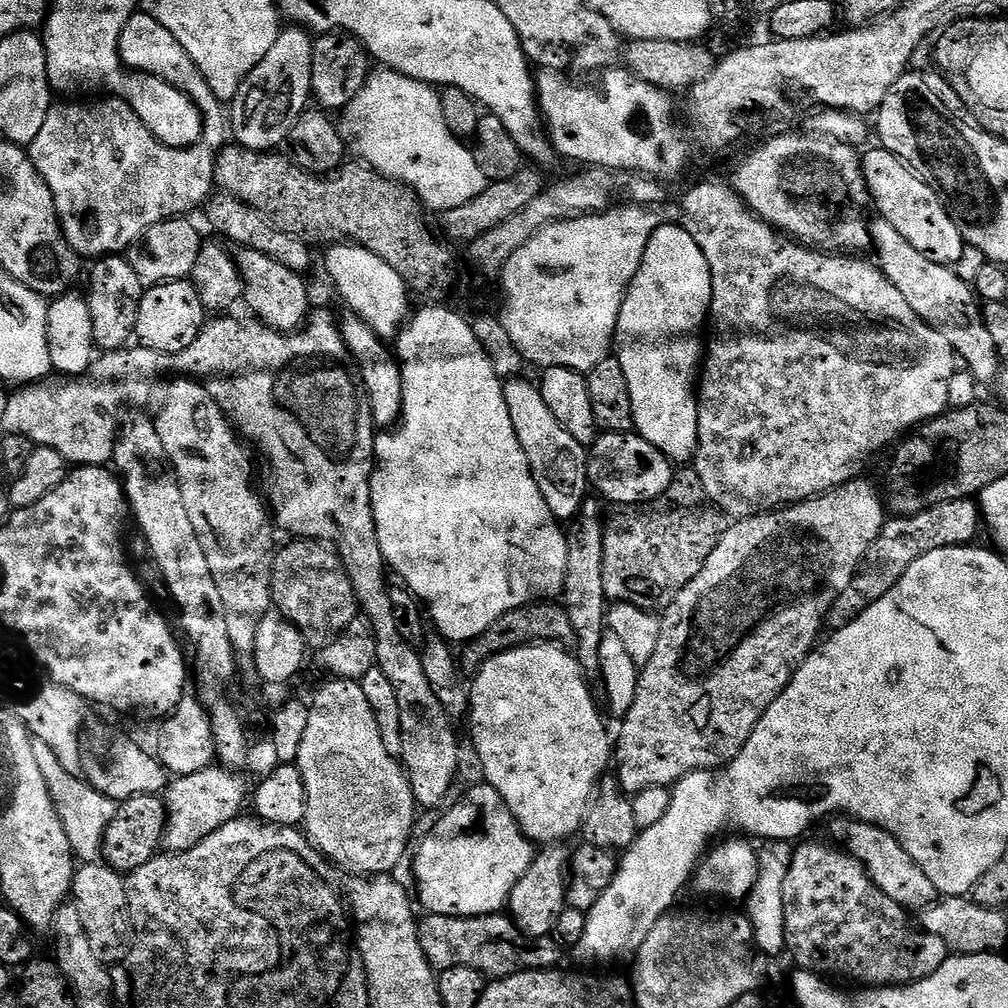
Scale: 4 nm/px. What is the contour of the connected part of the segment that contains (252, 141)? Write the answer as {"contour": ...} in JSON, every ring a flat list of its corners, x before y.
{"contour":[[288,27,280,31,266,58,256,61,254,70,250,70,250,74,236,91,236,97,230,101,230,132,231,135,236,135,233,136,235,143,242,148,255,152,279,149,279,144,291,137,292,128,309,107,314,40,303,27]]}

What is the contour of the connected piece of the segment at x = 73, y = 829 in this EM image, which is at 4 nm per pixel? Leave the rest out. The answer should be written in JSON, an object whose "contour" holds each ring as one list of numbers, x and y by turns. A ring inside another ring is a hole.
{"contour":[[32,738,31,746,33,755,36,755,37,765,41,769,42,778,46,779,47,788,63,806,64,829,70,838,73,856,81,863,97,863,102,856,106,828,113,821,118,807,117,801,102,795,87,781,64,768,58,762,54,750,50,749,42,738]]}

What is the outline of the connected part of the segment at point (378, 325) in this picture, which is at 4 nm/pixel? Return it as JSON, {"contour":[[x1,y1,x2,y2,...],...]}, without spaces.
{"contour":[[341,242,331,245,325,252,328,253,324,256,324,268,328,271,337,294,344,299,344,306,362,322,366,322,366,326,370,326,370,330,374,330,374,334,378,334,381,340,395,341,410,316,410,289,402,274,398,274,398,270,394,270,390,262,359,244]]}

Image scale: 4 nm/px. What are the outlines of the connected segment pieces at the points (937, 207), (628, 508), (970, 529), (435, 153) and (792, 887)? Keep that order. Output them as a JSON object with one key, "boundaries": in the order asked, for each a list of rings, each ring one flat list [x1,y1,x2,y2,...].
{"boundaries":[[[876,146,873,152,865,151,862,163,864,181,868,183,868,194,874,208,876,204,878,216,890,222,914,249,925,254,931,262,956,265,962,257,965,243,940,195,903,160,899,160,894,153,887,152,882,146]],[[684,466,673,475,670,486,658,498,645,504,618,504,607,513,602,546,602,586,606,586,609,601,633,604,648,612,663,613,678,598,678,594,706,566,706,558,718,546,726,527,725,513,706,494,702,478,695,467]],[[972,498,935,504,913,516,900,514,885,519,878,538,874,538,870,550,864,555,864,561,860,563,860,569,854,574,850,586,846,586,839,598,832,603,825,620,827,627,836,631,848,625,874,602,878,602,878,598,885,596,900,581,902,574,906,574,906,570,910,570,910,566,914,566,918,558,930,554,930,550,963,548,971,545,975,541,972,539,979,532,982,532,980,506]],[[380,66,377,69,377,72,376,69,369,71,364,89,342,112,342,128,350,140,352,135,356,152,360,155,357,157,370,165,375,172,414,189,425,209,432,211,433,208,433,213,436,214,450,210,455,204,470,202,470,198,482,194,486,183,482,169,475,160,473,149,461,137,454,135,450,126,446,126,446,118,442,118,440,92,433,85,410,78,395,68]],[[816,840,810,841,809,844,804,843,800,842,795,845,795,848,797,847,796,853,793,854,792,860,787,861,786,882,782,886,782,906,786,910,786,926,784,927,786,930,786,948,789,953,792,951,793,958,800,963,797,965,803,971,815,972,825,978,837,976,840,980,853,980,856,986,886,988,913,984,922,978,930,978,930,974,934,974,934,970,938,970,938,966,942,966,942,962,948,960,950,953,946,942,942,942,942,938,917,927,908,909,903,908,898,902,894,902,894,898,886,898,886,894,882,890,878,890,878,886,868,877,864,867,849,852,845,852,843,848,833,846,831,843,828,843,829,845,819,844]]]}

